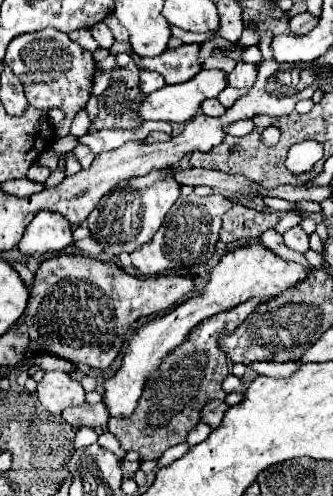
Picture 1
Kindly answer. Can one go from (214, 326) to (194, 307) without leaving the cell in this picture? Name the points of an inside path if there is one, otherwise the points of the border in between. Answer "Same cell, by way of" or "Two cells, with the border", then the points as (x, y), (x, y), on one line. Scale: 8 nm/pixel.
Two cells, with the border (179, 347), (186, 341), (188, 333), (198, 326), (198, 323), (202, 323), (208, 317), (229, 311), (232, 307), (237, 307), (246, 302)

